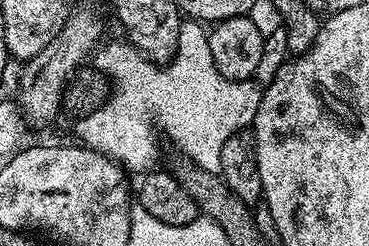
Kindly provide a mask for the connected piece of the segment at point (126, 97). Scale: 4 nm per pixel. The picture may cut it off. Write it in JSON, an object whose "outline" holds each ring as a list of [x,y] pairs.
{"outline":[[[187,20],[180,25],[179,39],[175,54],[166,64],[153,65],[150,58],[143,57],[138,48],[126,40],[111,42],[107,47],[96,49],[93,54],[93,65],[113,83],[114,89],[103,105],[93,112],[82,115],[75,126],[75,134],[80,143],[104,154],[119,163],[124,171],[139,170],[147,172],[156,165],[159,158],[159,138],[155,135],[155,122],[151,119],[151,110],[159,121],[167,138],[184,154],[186,161],[200,170],[218,175],[221,168],[221,148],[229,136],[246,131],[257,116],[257,108],[263,99],[263,90],[255,80],[234,82],[229,80],[217,68],[213,52],[209,48],[209,34],[204,23],[198,20]]]}

